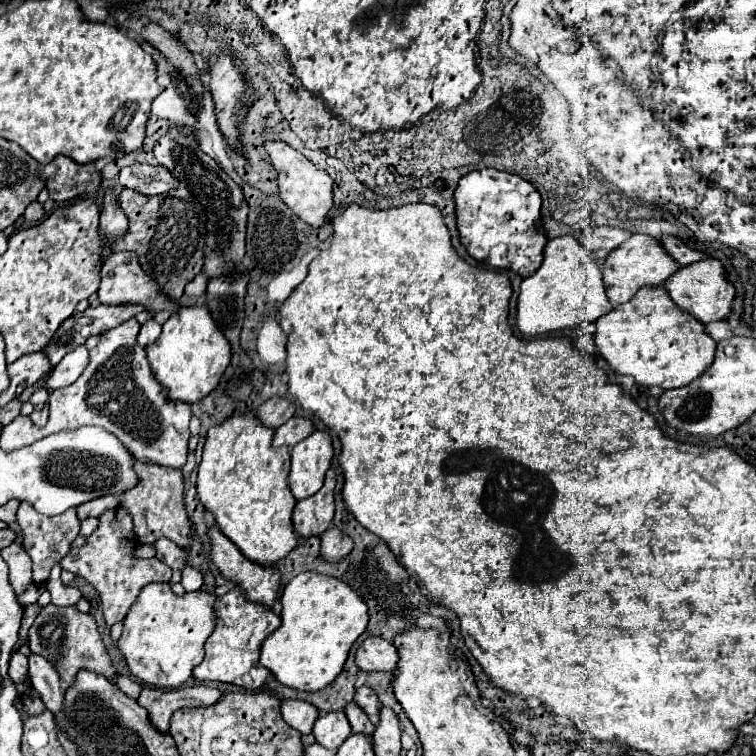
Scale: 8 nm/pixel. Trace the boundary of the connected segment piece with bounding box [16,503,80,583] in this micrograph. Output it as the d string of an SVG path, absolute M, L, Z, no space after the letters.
M20 503L18 513L16 513L16 523L20 525L22 537L24 537L22 547L26 549L26 553L30 555L30 559L34 563L34 583L44 583L50 575L52 565L58 563L70 551L74 539L78 537L80 519L76 515L76 509L72 507L70 511L64 511L62 515L48 517L48 515L34 511L34 507L30 507L30 503Z

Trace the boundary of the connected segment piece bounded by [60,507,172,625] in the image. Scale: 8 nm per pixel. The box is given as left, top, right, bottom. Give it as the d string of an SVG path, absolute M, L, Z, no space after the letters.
M116 507L114 511L108 511L100 517L98 529L88 537L88 543L84 547L72 549L62 561L60 567L84 577L90 581L96 591L102 597L102 607L104 607L104 619L108 625L114 625L118 621L124 621L130 605L134 603L136 595L140 589L148 583L154 581L164 581L168 583L172 577L172 569L166 567L160 559L136 559L132 557L132 549L138 545L136 535L132 533L132 519L130 515L122 509Z

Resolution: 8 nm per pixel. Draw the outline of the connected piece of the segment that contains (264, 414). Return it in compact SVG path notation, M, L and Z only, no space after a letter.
M272 397L266 403L262 403L256 411L256 419L270 429L278 429L292 415L294 415L294 407L292 407L290 399L286 399L286 397Z

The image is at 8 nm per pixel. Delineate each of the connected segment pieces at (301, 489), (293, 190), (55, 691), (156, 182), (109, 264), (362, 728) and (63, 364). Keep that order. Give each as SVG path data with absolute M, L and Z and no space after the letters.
M314 431L310 437L292 447L292 465L288 473L288 487L296 499L306 499L314 495L322 483L324 475L332 463L332 441L328 433Z
M266 141L264 149L270 155L272 167L278 173L278 189L280 189L280 199L308 225L320 227L324 223L326 213L332 207L332 179L324 169L314 167L312 161L308 161L302 153L292 149L284 141Z
M30 653L30 677L32 677L32 687L40 693L44 699L44 705L56 715L58 725L66 731L66 719L62 715L62 699L64 691L60 689L60 679L58 671L54 671L54 665L48 659L42 659L40 655Z
M146 163L130 165L124 167L118 177L122 187L130 187L142 195L160 195L178 187L178 181L160 165L158 167Z
M120 251L110 259L106 259L106 265L102 267L102 283L98 289L98 299L104 305L142 305L150 313L158 311L176 313L180 309L180 303L162 293L158 283L154 283L154 279L150 279L150 275L142 271L138 257L130 251Z
M348 703L348 705L344 707L344 713L346 713L346 717L348 717L350 727L352 727L354 733L362 733L362 735L368 735L368 737L372 735L374 725L372 725L370 719L364 715L364 711L358 709L356 703Z
M86 345L76 347L72 353L68 353L68 355L54 367L54 371L50 373L50 379L48 379L46 387L48 387L48 389L60 389L60 387L72 385L72 383L82 375L82 371L86 369L86 363L88 363L88 361L90 361L88 347L86 347Z

